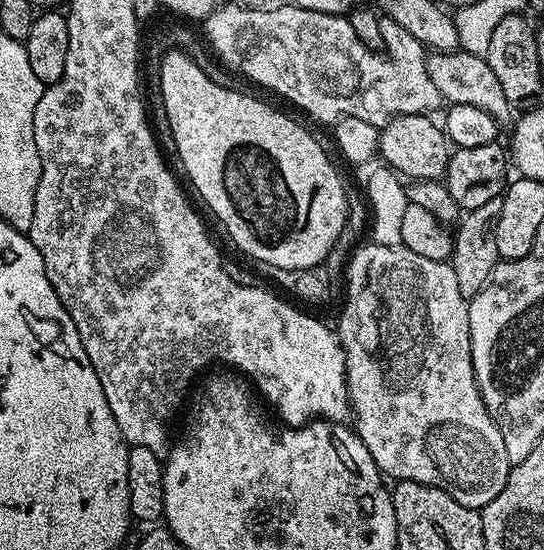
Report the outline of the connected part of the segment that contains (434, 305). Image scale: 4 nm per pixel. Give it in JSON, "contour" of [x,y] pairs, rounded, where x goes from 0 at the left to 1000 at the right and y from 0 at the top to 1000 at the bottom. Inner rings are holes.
{"contour":[[[658,445],[636,482],[631,500],[634,551],[627,556],[627,573],[619,578],[619,593],[616,591],[616,605],[634,633],[634,689],[642,707],[645,760],[647,765],[656,765],[653,787],[667,800],[675,822],[682,822],[682,836],[689,836],[693,853],[700,856],[702,864],[713,865],[717,871],[722,867],[722,873],[798,884],[822,895],[836,909],[844,909],[844,916],[882,929],[886,920],[903,916],[903,909],[910,909],[910,902],[917,902],[917,895],[925,895],[936,871],[939,842],[932,836],[932,815],[925,809],[925,793],[917,785],[914,767],[903,764],[873,691],[869,649],[866,647],[860,547],[851,538],[851,531],[844,531],[844,516],[836,511],[836,495],[825,476],[785,473],[778,465],[763,465],[763,458],[756,458],[741,445],[676,445]]]}

